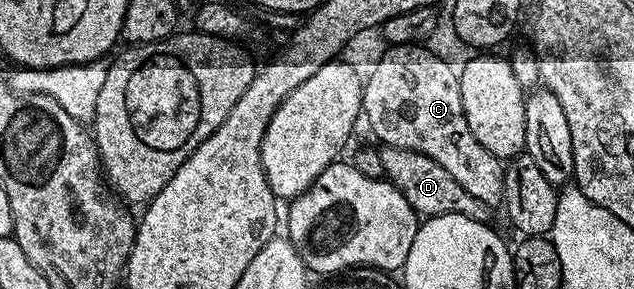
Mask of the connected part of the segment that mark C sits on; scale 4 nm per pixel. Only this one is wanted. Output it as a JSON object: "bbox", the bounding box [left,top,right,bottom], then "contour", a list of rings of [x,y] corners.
{"bbox":[362,44,504,207],"contour":[[[423,44],[393,45],[363,82],[362,113],[381,146],[402,147],[434,159],[474,199],[496,207],[504,200],[504,165],[474,139],[462,107],[460,74],[452,68],[453,62],[443,61]]]}

